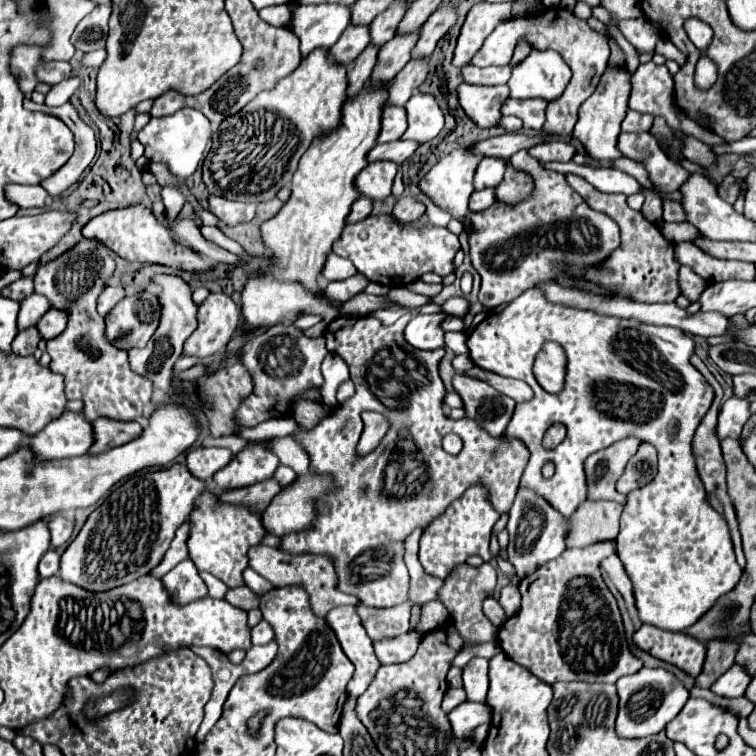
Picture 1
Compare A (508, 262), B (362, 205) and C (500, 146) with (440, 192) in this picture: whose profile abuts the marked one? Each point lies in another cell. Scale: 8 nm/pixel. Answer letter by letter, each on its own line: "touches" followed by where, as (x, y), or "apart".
A: touches (473, 224)
B: apart
C: touches (473, 154)

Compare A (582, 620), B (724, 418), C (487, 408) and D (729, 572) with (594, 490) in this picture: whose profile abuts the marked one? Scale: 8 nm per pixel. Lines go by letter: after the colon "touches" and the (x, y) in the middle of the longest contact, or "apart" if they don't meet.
A: apart
B: apart
C: apart
D: touches (597, 451)

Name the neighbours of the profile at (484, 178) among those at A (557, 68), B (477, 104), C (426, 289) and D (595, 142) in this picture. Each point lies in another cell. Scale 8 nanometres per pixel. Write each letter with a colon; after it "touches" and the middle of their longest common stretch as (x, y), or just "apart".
A: apart
B: apart
C: apart
D: apart

